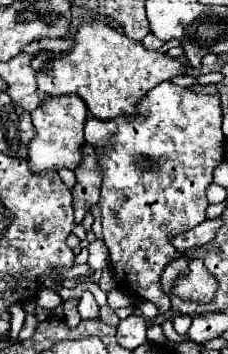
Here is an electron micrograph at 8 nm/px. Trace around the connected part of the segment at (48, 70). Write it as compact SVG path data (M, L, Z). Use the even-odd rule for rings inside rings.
M100 20L78 26L72 40L74 46L68 52L40 50L30 60L38 88L50 96L78 94L86 102L88 110L100 120L112 120L120 114L136 112L136 104L144 92L172 76L186 74L186 68L178 58L170 58L166 52L146 50L142 42L128 40L124 34Z

